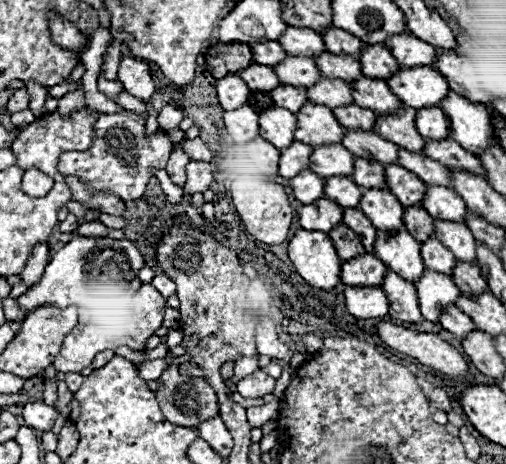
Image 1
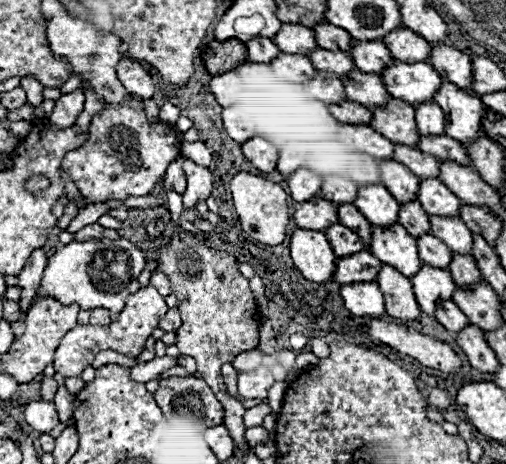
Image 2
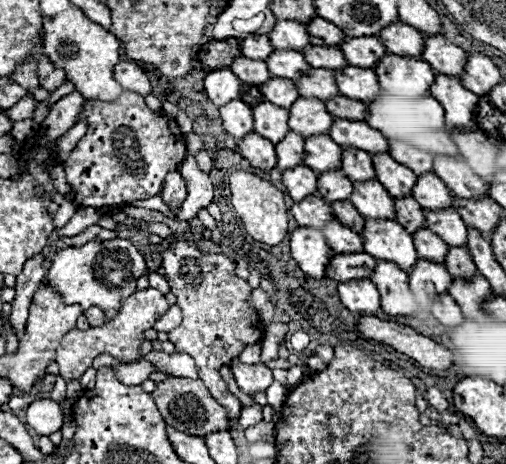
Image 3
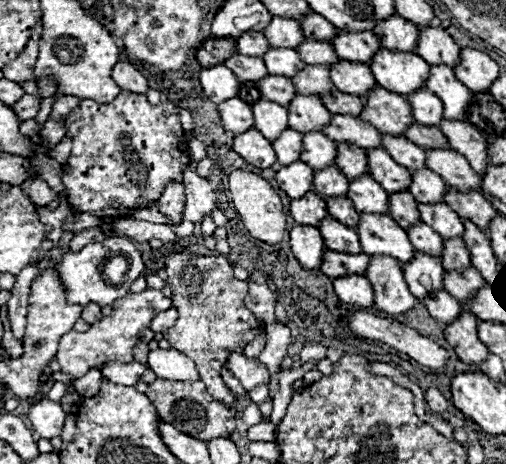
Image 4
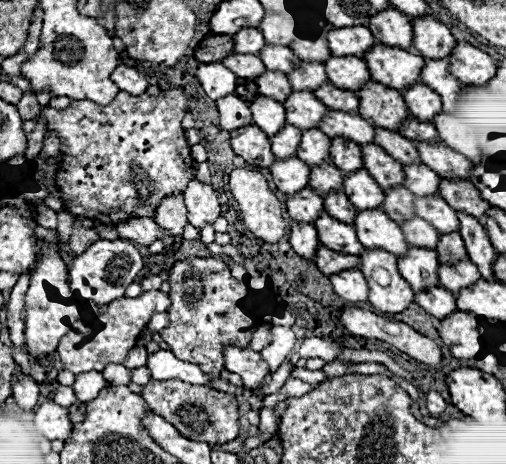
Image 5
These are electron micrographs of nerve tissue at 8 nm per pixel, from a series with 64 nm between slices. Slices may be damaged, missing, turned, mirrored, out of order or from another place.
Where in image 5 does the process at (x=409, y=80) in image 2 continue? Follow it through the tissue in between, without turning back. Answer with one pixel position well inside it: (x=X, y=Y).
(x=395, y=68)

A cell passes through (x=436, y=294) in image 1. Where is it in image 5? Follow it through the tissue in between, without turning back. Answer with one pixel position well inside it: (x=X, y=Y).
(x=419, y=268)

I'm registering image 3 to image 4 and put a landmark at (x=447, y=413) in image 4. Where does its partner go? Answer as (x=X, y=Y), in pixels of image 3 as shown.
(x=447, y=413)

